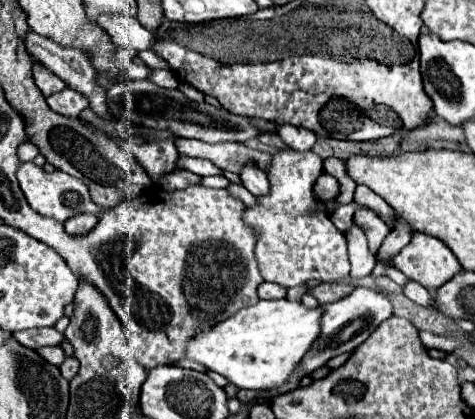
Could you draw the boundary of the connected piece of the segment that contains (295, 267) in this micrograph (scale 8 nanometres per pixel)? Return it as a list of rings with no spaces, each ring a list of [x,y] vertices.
[[[285,147],[273,155],[265,173],[269,177],[269,193],[257,197],[257,203],[243,211],[243,223],[257,231],[255,259],[261,277],[287,289],[309,279],[343,281],[351,271],[345,233],[333,225],[329,215],[317,211],[313,193],[313,185],[323,173],[323,159],[313,151]]]

